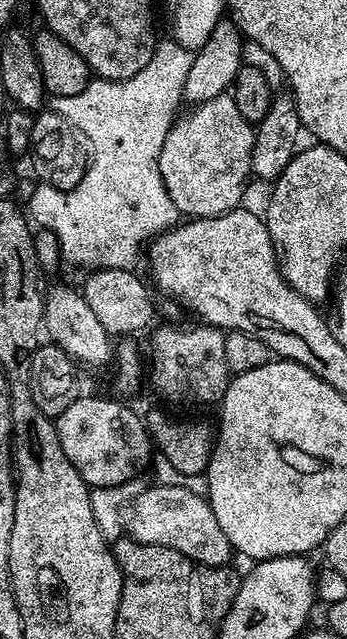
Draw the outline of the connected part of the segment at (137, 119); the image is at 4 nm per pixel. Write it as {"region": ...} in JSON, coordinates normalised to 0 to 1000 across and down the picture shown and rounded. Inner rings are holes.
{"region":[[[478,61],[478,64],[461,63],[450,72],[441,83],[441,89],[429,92],[429,100],[418,102],[406,108],[403,114],[389,114],[383,121],[354,124],[349,128],[326,128],[317,124],[291,124],[282,121],[265,122],[248,133],[245,139],[233,146],[205,147],[205,149],[161,149],[150,150],[141,158],[141,171],[153,175],[176,178],[187,186],[202,189],[210,200],[225,210],[248,221],[262,230],[256,232],[256,257],[245,263],[242,277],[222,290],[222,293],[205,297],[170,297],[159,296],[153,291],[133,288],[110,288],[107,296],[92,302],[84,311],[84,321],[78,319],[78,333],[86,344],[121,360],[135,360],[153,363],[153,366],[167,374],[173,404],[205,415],[222,415],[228,418],[251,418],[248,421],[282,421],[297,419],[360,419],[375,423],[389,413],[383,413],[395,399],[406,396],[406,388],[412,382],[421,382],[435,372],[461,366],[470,360],[490,358],[513,351],[519,344],[516,330],[507,329],[496,318],[496,311],[484,305],[484,299],[476,296],[473,283],[464,280],[461,271],[461,239],[464,228],[470,228],[476,214],[496,194],[501,192],[513,175],[516,161],[524,163],[530,133],[539,119],[545,117],[545,106],[553,102],[556,83],[548,77],[533,77],[527,72],[513,69],[513,66],[496,61]]]}

